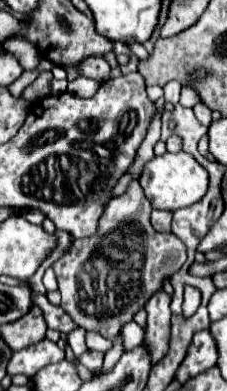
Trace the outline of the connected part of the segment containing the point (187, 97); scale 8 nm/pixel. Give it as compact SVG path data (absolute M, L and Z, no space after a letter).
M182 85L182 95L180 95L180 103L184 105L184 107L194 107L196 103L200 101L200 97L198 97L198 93L190 87L190 85Z

